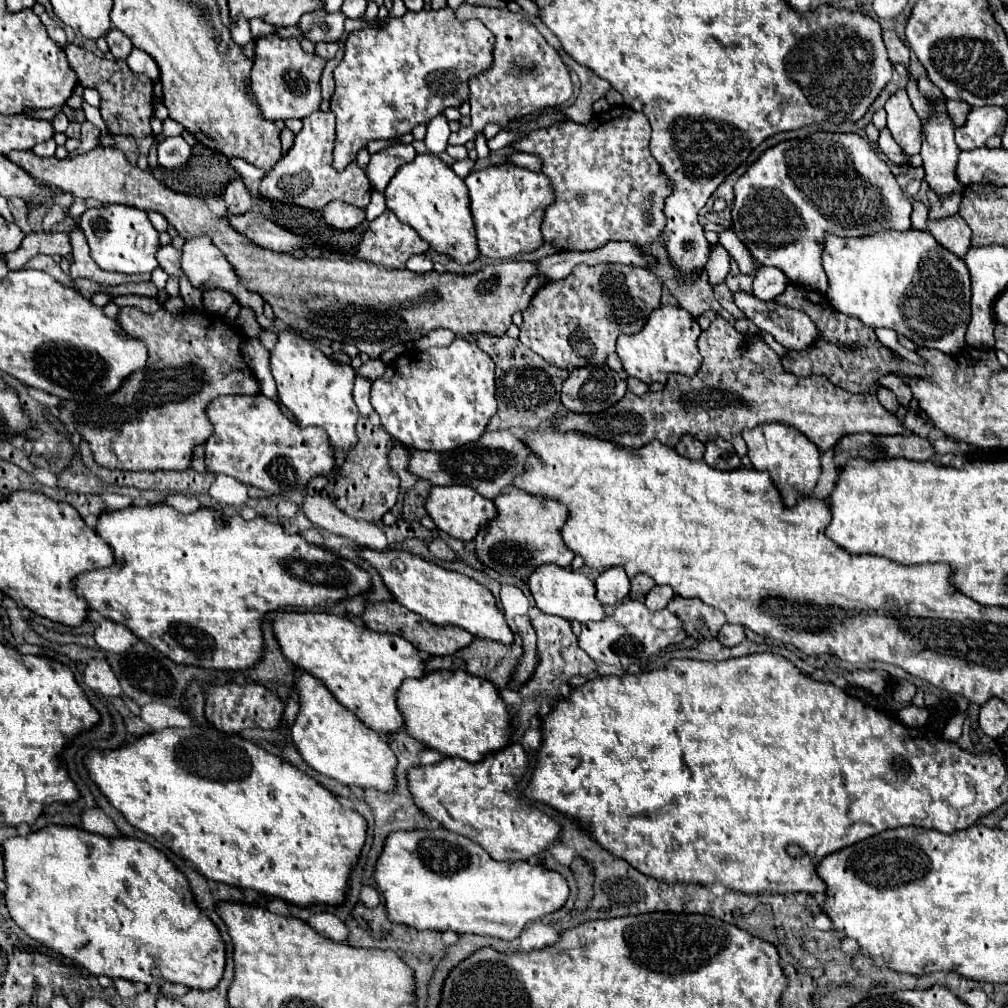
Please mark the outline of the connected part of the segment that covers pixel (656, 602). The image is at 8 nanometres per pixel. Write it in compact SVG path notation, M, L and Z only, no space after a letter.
M654 586L648 594L646 594L646 608L652 612L658 612L662 608L668 606L668 602L674 598L674 592L670 586Z

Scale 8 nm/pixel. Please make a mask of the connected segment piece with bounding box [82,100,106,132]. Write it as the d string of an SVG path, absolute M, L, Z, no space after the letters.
M84 100L82 102L82 110L84 110L84 114L86 114L86 120L90 120L92 124L96 124L102 132L104 132L104 124L102 124L102 118L100 118L100 112L96 110L96 107L93 107L86 103Z

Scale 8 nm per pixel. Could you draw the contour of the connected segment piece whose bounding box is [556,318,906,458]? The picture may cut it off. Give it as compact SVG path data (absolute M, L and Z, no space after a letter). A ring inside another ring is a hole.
M716 318L710 328L700 334L698 350L704 360L694 376L670 374L662 392L648 392L640 398L626 392L622 402L598 416L578 416L570 412L558 420L556 426L562 432L578 430L626 448L642 448L652 440L674 448L686 434L702 442L720 438L730 442L740 458L746 456L742 430L770 422L796 428L812 440L820 452L832 450L846 434L906 434L906 428L878 402L874 392L852 394L834 386L826 376L794 376L782 368L780 356L766 342L742 340L724 318ZM740 344L748 346L744 354L738 352Z

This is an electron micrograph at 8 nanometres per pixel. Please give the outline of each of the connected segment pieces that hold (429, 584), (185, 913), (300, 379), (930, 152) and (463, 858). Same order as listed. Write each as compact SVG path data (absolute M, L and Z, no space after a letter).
M360 548L358 554L378 570L384 586L390 590L392 600L408 608L410 612L420 614L432 624L438 626L460 626L468 630L470 634L498 640L504 644L512 642L512 630L504 618L502 612L498 612L494 596L488 588L474 582L468 576L462 576L458 572L444 570L442 566L428 562L416 554L404 552L404 550L372 550L372 548Z
M46 826L38 832L28 834L26 838L8 838L8 840L4 840L2 842L2 860L4 860L4 882L6 882L4 902L6 902L6 910L8 910L10 918L18 924L18 928L26 936L44 944L52 952L62 954L66 960L70 960L78 968L84 968L94 976L124 978L124 980L142 982L142 984L154 984L156 978L152 976L152 970L158 968L162 972L164 980L184 984L186 988L200 988L200 990L214 988L220 982L222 972L224 972L224 942L222 942L216 926L210 922L210 918L206 918L198 910L198 906L196 906L196 902L190 894L190 886L188 886L184 874L178 872L174 868L174 864L162 852L152 848L150 844L140 842L136 838L128 838L128 836L106 838L106 836L100 836L100 834L84 832L76 826Z
M284 330L278 334L278 344L272 350L272 376L278 388L280 402L292 412L296 426L322 428L334 450L350 452L358 444L356 422L360 412L352 400L354 370L350 364L336 364L316 350L308 340Z
M944 102L934 106L936 116L924 126L922 140L922 160L924 160L924 180L930 190L938 196L962 194L964 186L956 176L956 164L960 148L954 142L954 128L946 116Z
M444 828L388 834L376 862L374 880L384 896L388 920L394 924L406 924L416 930L452 930L458 934L496 936L502 940L518 938L528 922L558 910L570 894L566 880L558 872L528 862L496 862L478 848L478 844L464 836L452 836L444 832Z

